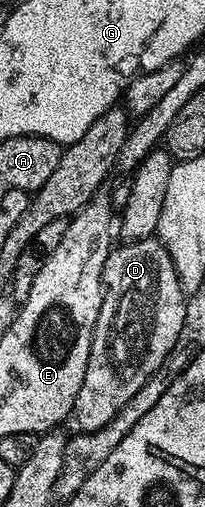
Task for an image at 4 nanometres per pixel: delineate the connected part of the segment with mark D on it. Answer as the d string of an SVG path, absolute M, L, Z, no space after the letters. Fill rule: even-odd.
M156 236L144 237L141 241L121 243L110 248L109 258L103 267L101 280L103 292L99 319L95 323L95 331L91 339L91 351L87 355L87 371L83 375L83 383L77 392L73 404L72 416L77 417L77 429L90 433L99 427L107 427L115 415L147 383L147 379L167 359L171 347L175 347L175 339L179 339L179 331L183 331L183 315L187 294L182 289L175 267L171 263L171 255L165 250L165 244Z

